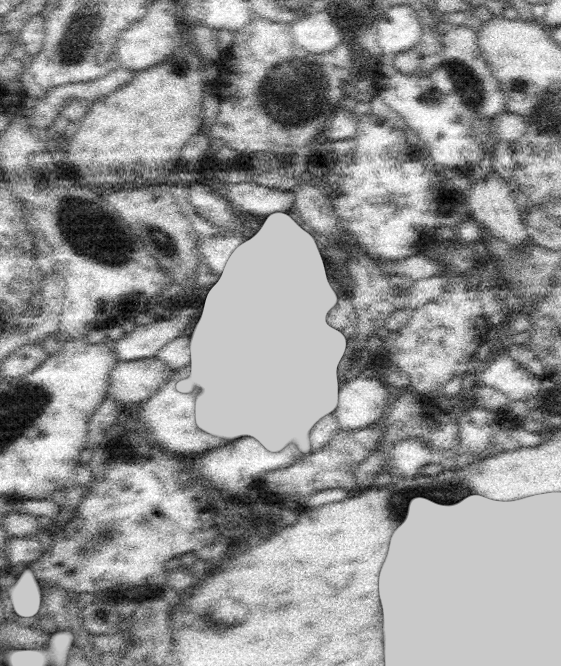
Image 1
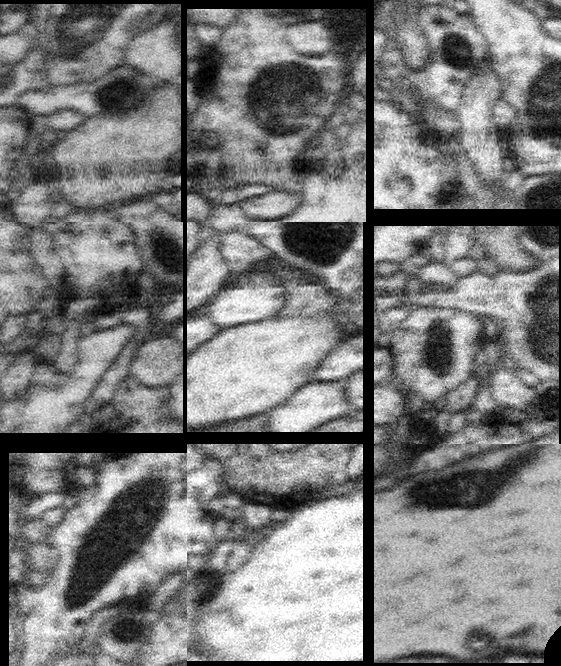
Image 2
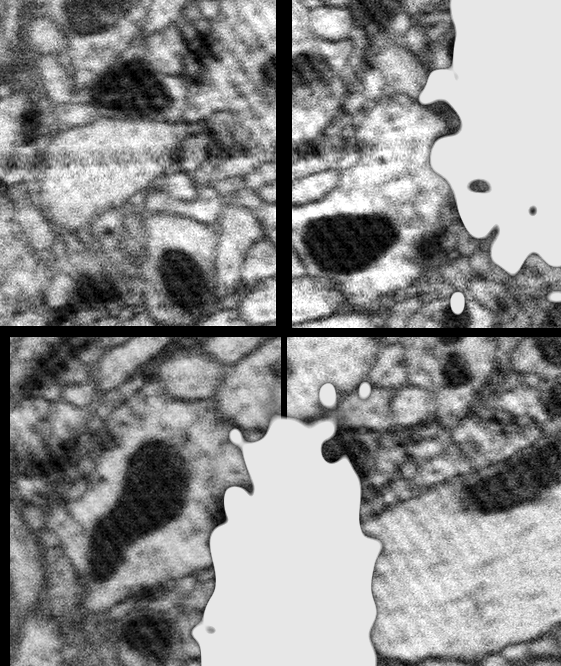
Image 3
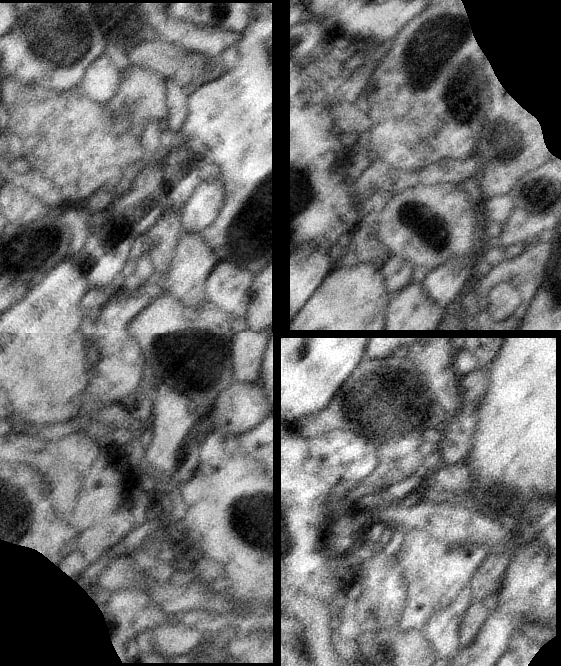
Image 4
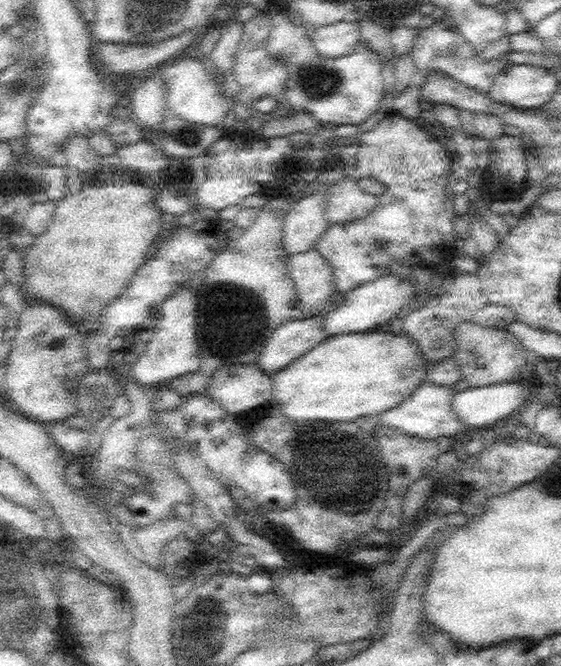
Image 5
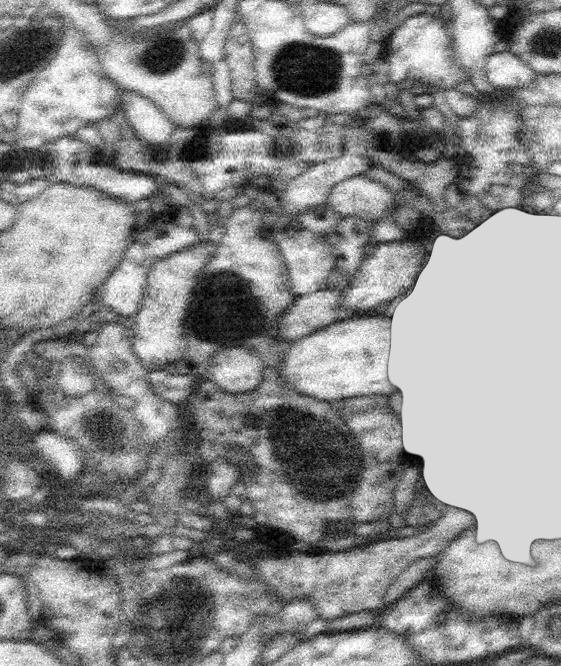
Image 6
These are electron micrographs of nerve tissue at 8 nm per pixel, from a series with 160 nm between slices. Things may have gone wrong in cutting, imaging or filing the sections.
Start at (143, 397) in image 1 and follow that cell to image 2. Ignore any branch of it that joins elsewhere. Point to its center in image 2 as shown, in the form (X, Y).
(157, 363)

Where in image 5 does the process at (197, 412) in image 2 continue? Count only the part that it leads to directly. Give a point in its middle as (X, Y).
(355, 376)

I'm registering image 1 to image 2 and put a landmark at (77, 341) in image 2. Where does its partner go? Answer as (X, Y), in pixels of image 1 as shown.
(82, 353)

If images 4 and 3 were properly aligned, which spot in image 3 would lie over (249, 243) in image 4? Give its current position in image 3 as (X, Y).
(335, 243)

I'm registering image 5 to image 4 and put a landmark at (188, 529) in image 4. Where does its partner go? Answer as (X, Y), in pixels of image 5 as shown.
(106, 447)

